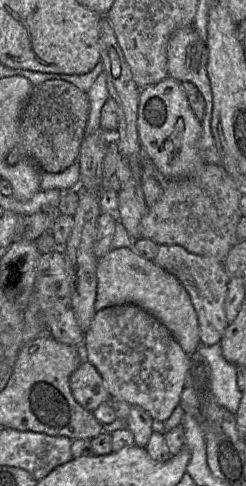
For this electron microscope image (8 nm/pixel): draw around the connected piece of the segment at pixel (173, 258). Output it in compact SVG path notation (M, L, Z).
M161 245L154 258L154 264L173 275L190 296L197 315L200 345L219 343L227 325L224 303L229 278L224 265L214 258L192 254L178 245Z

